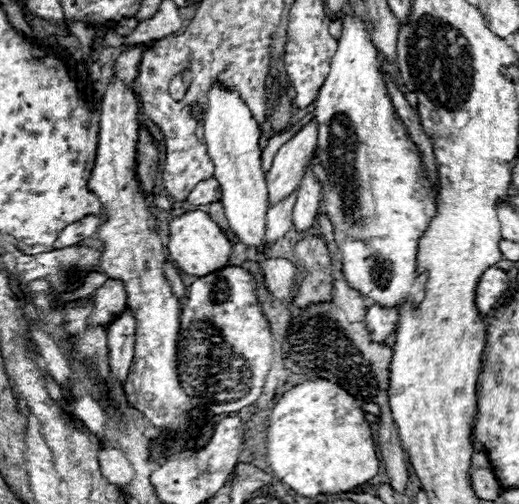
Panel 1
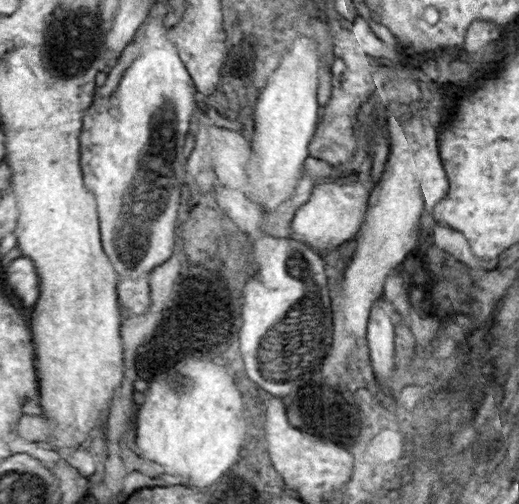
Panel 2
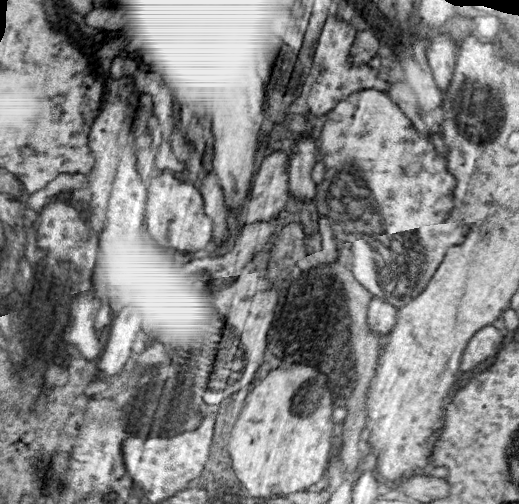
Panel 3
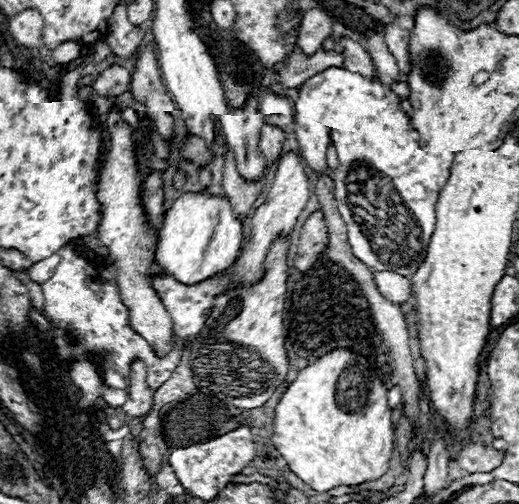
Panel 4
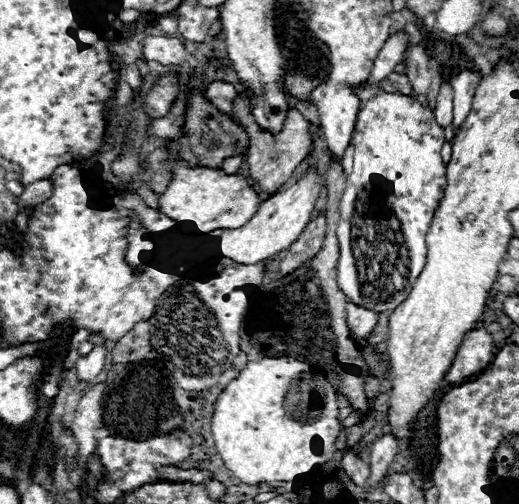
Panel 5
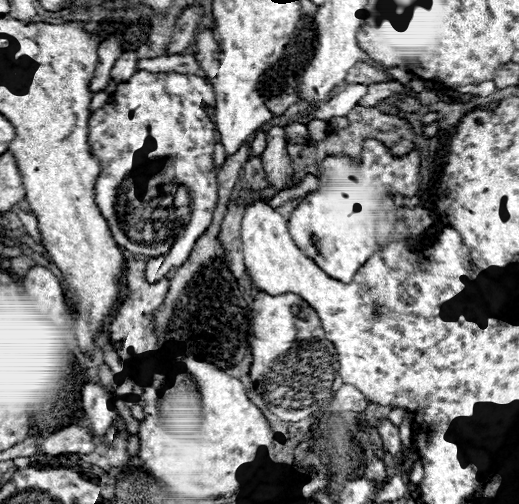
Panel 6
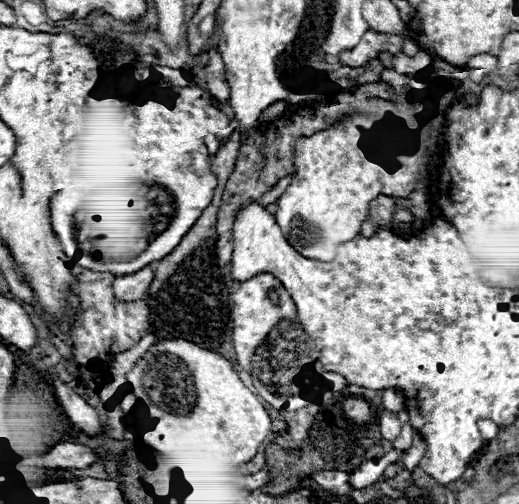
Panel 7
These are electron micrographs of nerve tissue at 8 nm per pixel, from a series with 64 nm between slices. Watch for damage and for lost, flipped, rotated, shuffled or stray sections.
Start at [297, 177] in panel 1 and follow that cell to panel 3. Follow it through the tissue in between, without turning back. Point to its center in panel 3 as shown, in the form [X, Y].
[271, 187]

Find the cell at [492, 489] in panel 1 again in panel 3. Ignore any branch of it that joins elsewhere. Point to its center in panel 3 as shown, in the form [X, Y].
[425, 489]

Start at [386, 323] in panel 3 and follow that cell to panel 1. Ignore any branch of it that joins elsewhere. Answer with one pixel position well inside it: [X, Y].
[381, 323]

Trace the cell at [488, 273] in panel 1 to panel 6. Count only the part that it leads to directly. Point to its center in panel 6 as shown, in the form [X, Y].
[42, 290]

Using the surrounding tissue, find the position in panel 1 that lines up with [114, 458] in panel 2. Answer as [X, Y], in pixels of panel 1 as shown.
[399, 490]

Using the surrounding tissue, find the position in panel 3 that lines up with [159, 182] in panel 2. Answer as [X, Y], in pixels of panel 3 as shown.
[344, 218]

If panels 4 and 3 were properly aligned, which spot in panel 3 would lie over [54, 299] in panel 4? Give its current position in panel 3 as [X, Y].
[43, 239]

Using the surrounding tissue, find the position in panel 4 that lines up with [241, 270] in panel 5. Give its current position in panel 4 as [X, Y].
[259, 293]

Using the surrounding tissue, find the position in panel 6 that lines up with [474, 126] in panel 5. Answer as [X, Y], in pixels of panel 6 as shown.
[84, 65]

